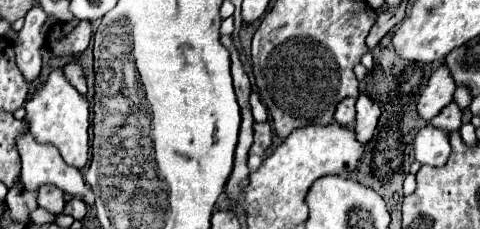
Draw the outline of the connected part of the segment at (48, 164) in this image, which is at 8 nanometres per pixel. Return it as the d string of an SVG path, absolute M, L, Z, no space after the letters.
M24 118L24 122L26 122L24 132L20 132L20 134L16 136L18 154L20 154L20 160L22 160L22 184L28 186L28 190L38 190L38 188L44 186L44 184L52 184L52 186L64 190L64 192L70 194L70 196L82 198L88 206L94 206L95 196L92 194L90 188L86 188L80 170L68 166L68 164L62 160L60 152L58 152L52 144L40 144L40 142L36 142L36 138L34 138L32 132L30 132L28 118Z

